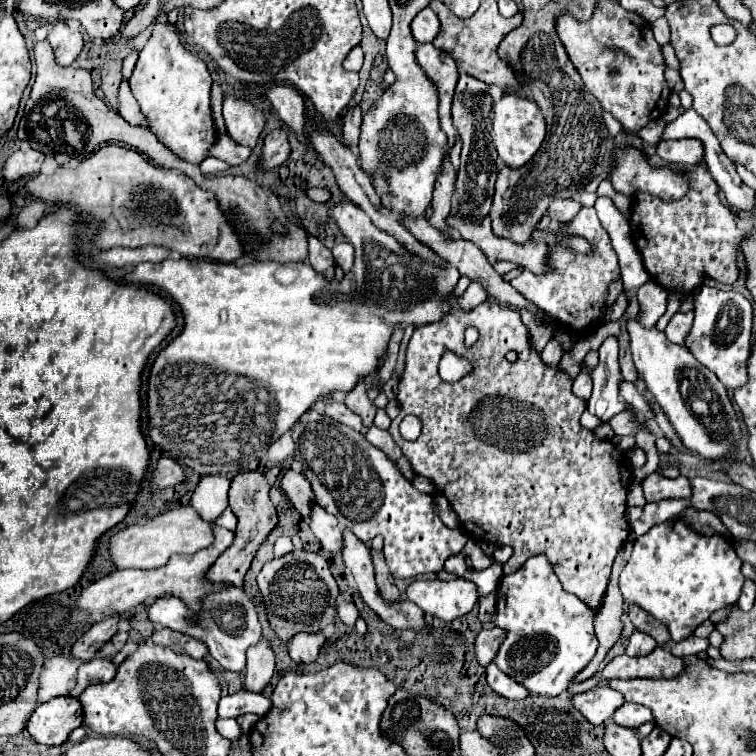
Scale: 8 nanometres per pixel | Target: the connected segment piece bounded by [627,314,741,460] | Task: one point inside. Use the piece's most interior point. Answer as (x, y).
(696, 403)

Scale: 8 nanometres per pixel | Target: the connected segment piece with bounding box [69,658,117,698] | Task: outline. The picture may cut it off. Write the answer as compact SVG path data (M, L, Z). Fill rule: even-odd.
M93 658L89 662L83 662L79 666L79 674L77 674L77 686L69 692L71 696L81 696L81 692L91 686L91 684L99 684L99 682L109 682L113 680L113 676L117 674L117 666L113 664L111 658Z

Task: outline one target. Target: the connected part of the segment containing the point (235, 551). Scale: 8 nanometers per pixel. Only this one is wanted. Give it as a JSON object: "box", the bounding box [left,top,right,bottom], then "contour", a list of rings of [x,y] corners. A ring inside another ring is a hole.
{"box":[205,472,277,586],"contour":[[[243,472],[231,480],[229,506],[235,512],[239,522],[237,522],[235,540],[233,540],[229,552],[223,552],[217,558],[217,562],[213,564],[213,568],[209,568],[209,572],[205,574],[211,584],[229,582],[235,586],[243,586],[243,576],[249,570],[259,546],[269,536],[269,532],[277,526],[277,510],[275,510],[273,502],[269,500],[269,490],[271,490],[271,484],[267,482],[265,474],[261,474],[261,472]]]}

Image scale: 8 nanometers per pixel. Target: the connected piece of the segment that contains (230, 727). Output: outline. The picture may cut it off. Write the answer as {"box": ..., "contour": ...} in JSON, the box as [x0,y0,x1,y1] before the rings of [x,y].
{"box":[217,720,243,740],"contour":[[[217,720],[217,730],[227,738],[227,740],[239,740],[243,736],[243,730],[237,720]]]}

